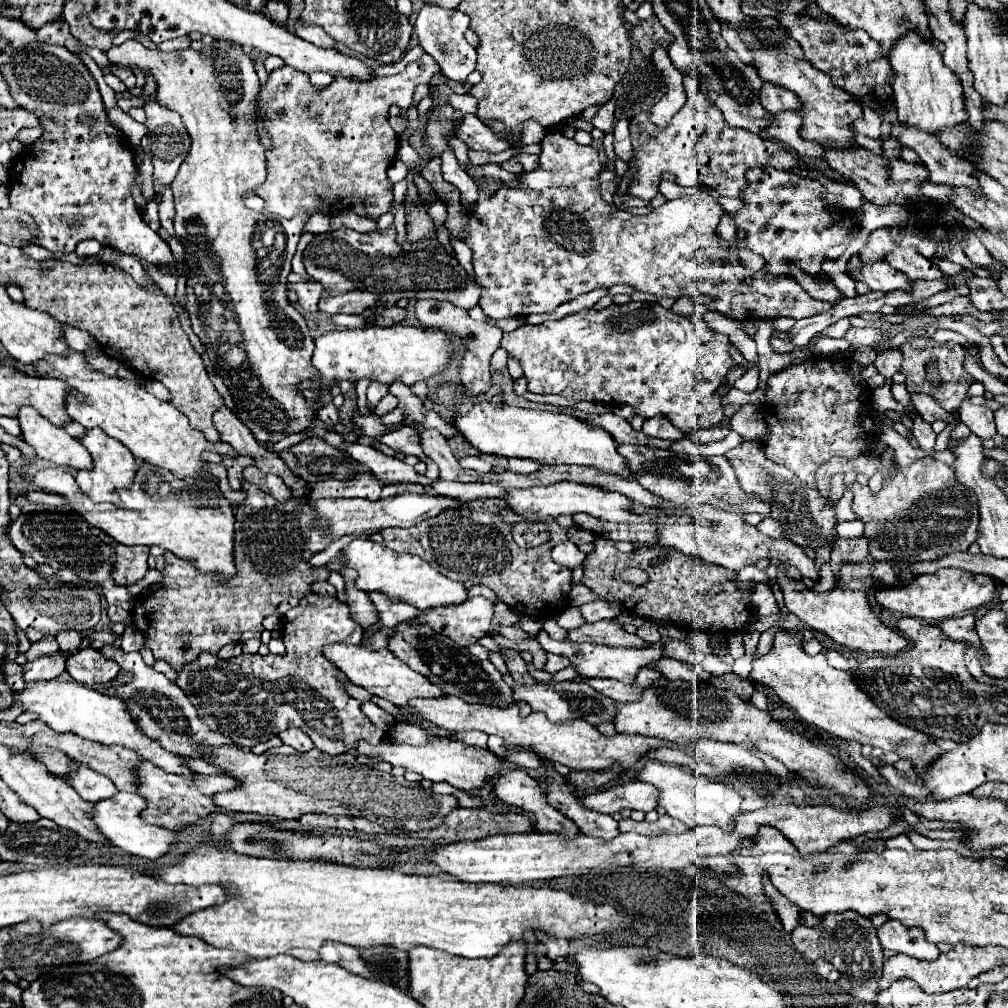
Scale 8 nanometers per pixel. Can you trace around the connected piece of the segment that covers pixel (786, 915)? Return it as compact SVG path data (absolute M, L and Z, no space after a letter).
M768 875L763 876L763 888L765 895L769 897L769 901L773 905L773 909L777 911L779 919L783 921L785 931L793 931L799 925L799 911L801 909L797 905L793 905L791 901L787 901L785 897L781 897L781 893L777 893L777 889L773 889Z

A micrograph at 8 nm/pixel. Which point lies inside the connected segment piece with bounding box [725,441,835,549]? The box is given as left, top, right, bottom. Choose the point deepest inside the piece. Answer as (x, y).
(806, 517)

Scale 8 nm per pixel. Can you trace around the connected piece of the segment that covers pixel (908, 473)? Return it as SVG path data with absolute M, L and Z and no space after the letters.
M923 457L907 467L897 467L877 493L861 483L853 483L849 489L855 495L851 509L855 517L865 523L863 537L869 539L873 547L875 539L881 535L881 551L869 551L873 561L935 561L949 553L967 551L977 539L979 511L975 493L957 483L949 465L933 457Z

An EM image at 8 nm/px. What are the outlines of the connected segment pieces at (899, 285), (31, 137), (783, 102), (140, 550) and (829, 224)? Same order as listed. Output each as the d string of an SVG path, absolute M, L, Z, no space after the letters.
M887 261L861 263L861 267L849 269L849 275L855 281L863 281L871 291L893 291L893 289L909 289L909 279L905 273L893 269Z
M40 126L34 128L23 128L16 135L16 138L19 139L19 141L21 141L24 145L29 145L40 138L42 134L43 130Z
M765 83L757 97L759 97L763 109L769 111L769 113L779 113L779 111L785 111L785 109L791 109L791 111L799 109L797 95L793 95L789 89L781 87L781 85Z
M115 545L117 553L117 563L113 569L113 579L117 585L133 585L141 581L147 573L147 557L149 549L147 547L125 547L125 545Z
M753 167L747 171L747 179L749 189L741 197L745 207L735 215L737 229L745 231L745 245L765 257L771 275L787 275L785 261L793 261L813 279L823 281L819 275L827 247L843 245L859 231L853 215L835 205L827 205L821 197L825 195L825 187L815 179L773 167Z

